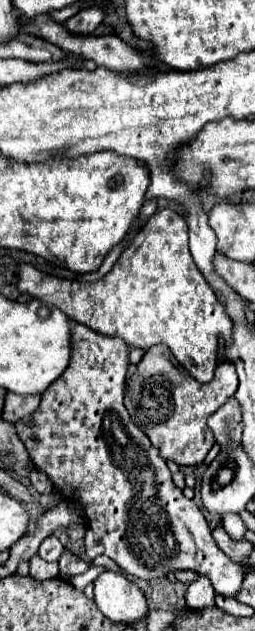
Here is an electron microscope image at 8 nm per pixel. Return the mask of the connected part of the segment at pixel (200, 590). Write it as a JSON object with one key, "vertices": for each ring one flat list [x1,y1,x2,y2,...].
{"vertices":[[199,576,193,584,189,584,185,600,187,600,187,606,191,610,211,608,215,604,215,590,213,590,209,578,207,576]]}

